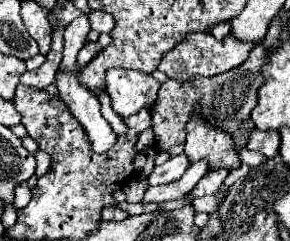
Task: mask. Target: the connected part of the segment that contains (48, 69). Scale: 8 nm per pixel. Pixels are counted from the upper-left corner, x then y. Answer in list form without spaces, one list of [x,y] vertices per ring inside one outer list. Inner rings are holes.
[[[55,22],[53,24],[53,44],[51,44],[51,50],[47,54],[47,60],[45,60],[45,64],[39,70],[25,72],[21,76],[21,82],[25,86],[37,88],[37,90],[45,90],[49,84],[55,82],[55,76],[57,76],[57,70],[59,70],[59,62],[63,58],[63,32],[65,32],[65,26]]]

